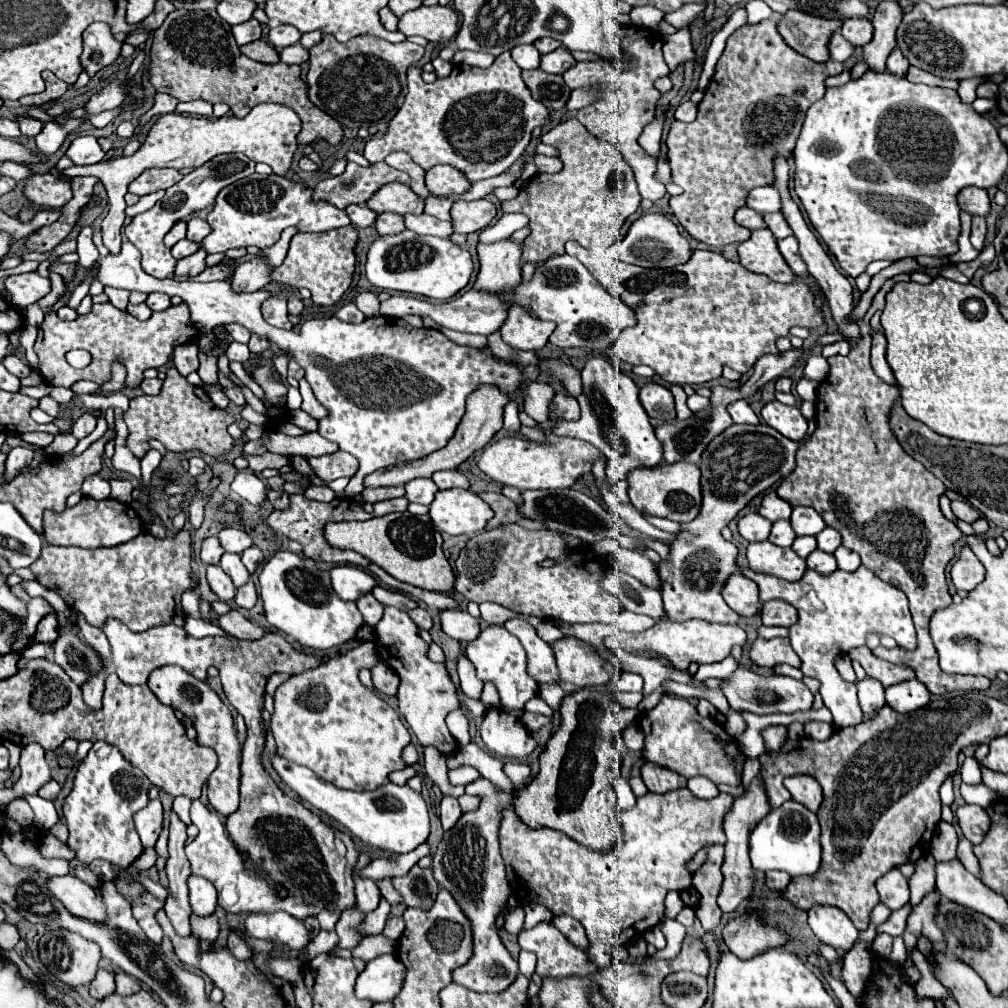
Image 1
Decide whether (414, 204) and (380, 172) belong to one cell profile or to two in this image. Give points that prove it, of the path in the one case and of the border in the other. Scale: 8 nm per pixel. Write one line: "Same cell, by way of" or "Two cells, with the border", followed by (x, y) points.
Two cells, with the border (366, 204), (378, 189), (381, 189), (388, 183), (398, 182), (409, 185)

